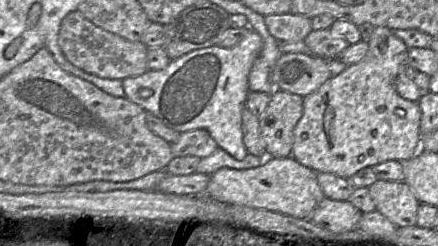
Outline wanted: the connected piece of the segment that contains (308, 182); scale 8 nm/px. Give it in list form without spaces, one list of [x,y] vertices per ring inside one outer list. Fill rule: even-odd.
[[[292,156],[267,157],[261,166],[255,168],[220,168],[210,175],[204,195],[222,203],[265,209],[300,219],[308,218],[325,197],[317,173]]]

